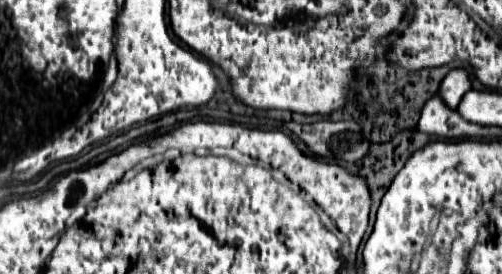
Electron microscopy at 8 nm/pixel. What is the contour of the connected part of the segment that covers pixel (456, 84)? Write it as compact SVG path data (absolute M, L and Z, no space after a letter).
M451 70L445 80L441 82L439 86L439 98L445 102L447 108L457 108L459 100L463 98L463 94L471 88L471 82L469 82L469 76L465 70Z

